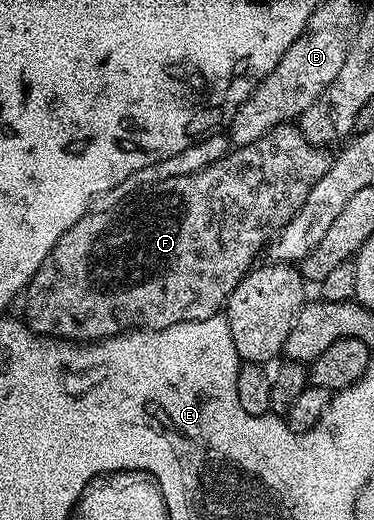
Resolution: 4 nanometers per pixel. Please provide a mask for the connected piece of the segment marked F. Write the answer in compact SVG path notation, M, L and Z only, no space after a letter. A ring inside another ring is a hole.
M286 124L284 126L276 126L271 128L271 132L267 132L267 136L259 136L259 140L255 140L255 144L247 144L246 146L239 146L230 149L229 153L225 154L219 160L215 160L215 164L211 164L207 168L203 168L199 172L191 172L187 176L175 176L171 180L163 180L157 182L153 186L149 186L146 190L139 191L134 194L123 204L119 204L112 212L86 212L83 217L68 230L66 234L59 240L59 244L55 244L55 248L51 248L51 252L47 256L47 260L43 260L43 264L35 272L35 276L31 279L28 286L23 291L23 302L25 298L25 315L23 321L29 329L35 333L40 334L47 338L64 338L71 342L80 342L82 344L87 342L100 342L103 338L113 338L116 334L124 334L130 330L162 330L163 328L171 328L171 324L183 324L191 320L207 320L211 316L222 313L223 307L226 305L229 293L237 287L237 285L244 280L245 275L250 270L254 269L257 257L262 257L263 251L266 249L267 243L276 235L278 230L284 228L286 224L293 219L299 212L299 208L303 208L303 204L307 200L307 196L311 192L311 188L315 188L315 184L319 181L324 174L329 170L329 163L331 161L331 154L328 149L320 146L313 146L306 138L301 135L301 127L297 124Z

